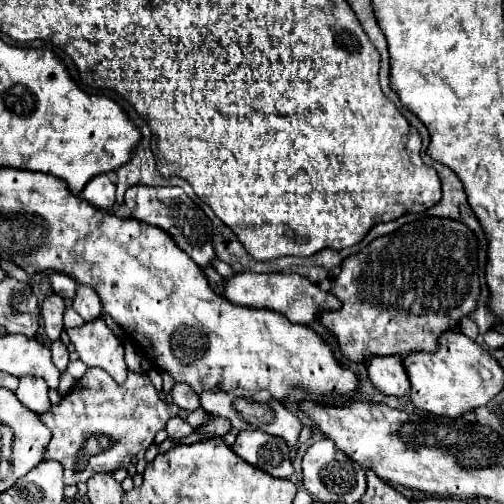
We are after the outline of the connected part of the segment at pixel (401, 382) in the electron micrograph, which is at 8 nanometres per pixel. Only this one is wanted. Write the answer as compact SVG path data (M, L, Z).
M385 355L385 357L371 357L367 367L367 377L375 389L383 395L403 397L409 391L407 373L403 369L401 355Z

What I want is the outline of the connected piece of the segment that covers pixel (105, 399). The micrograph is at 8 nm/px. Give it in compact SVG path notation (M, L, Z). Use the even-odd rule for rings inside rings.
M87 369L59 405L41 415L41 421L51 429L53 437L43 453L43 459L57 459L65 467L65 485L89 481L95 473L115 473L131 465L131 459L143 449L147 451L155 433L165 429L167 421L179 413L175 403L159 399L147 375L129 369L127 381L119 385L103 369ZM109 437L111 445L103 447L101 439Z

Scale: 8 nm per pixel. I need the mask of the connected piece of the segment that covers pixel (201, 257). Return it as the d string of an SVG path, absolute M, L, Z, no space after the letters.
M133 185L125 193L125 205L131 209L131 217L151 223L173 237L173 241L199 265L211 265L215 259L215 251L211 245L211 221L197 207L181 187L147 187L147 185Z

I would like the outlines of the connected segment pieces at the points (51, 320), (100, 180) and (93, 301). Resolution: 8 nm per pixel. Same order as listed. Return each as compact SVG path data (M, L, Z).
M49 295L43 303L41 303L41 315L43 315L43 327L45 333L51 341L57 341L61 331L63 331L63 299L59 295Z
M103 173L99 177L93 177L85 189L83 189L83 197L95 205L95 207L101 207L101 209L107 209L107 207L113 207L115 203L115 183L109 179L111 175Z
M77 285L77 293L75 293L75 299L73 299L73 309L85 321L93 321L95 317L99 317L103 313L99 295L95 293L95 289L89 289L87 285Z

